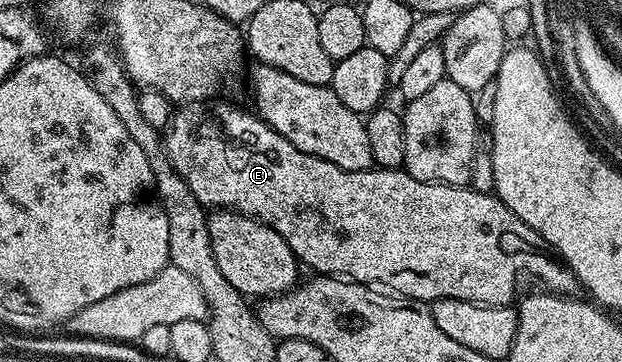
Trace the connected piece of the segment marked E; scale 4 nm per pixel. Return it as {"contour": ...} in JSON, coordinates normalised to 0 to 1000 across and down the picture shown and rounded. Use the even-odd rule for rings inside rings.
{"contour":[[[349,285],[342,287],[346,296],[339,301],[338,320],[333,329],[325,329],[326,298],[318,290],[299,290],[291,301],[281,304],[280,323],[264,365],[270,445],[283,467],[283,478],[296,500],[296,511],[302,511],[302,522],[309,522],[309,533],[315,533],[315,555],[322,555],[326,572],[383,583],[389,594],[399,597],[400,605],[418,608],[444,644],[450,644],[450,655],[457,655],[457,666],[469,688],[469,699],[481,729],[492,735],[494,727],[505,746],[505,754],[548,765],[590,787],[613,787],[616,796],[625,798],[629,807],[654,826],[677,826],[680,831],[738,826],[754,837],[770,837],[780,848],[822,845],[834,812],[833,790],[844,776],[846,760],[852,771],[860,771],[865,779],[860,785],[867,796],[905,820],[921,818],[928,807],[923,801],[931,801],[932,785],[928,765],[916,751],[915,738],[899,724],[889,702],[884,702],[884,707],[870,704],[865,693],[812,693],[807,685],[820,671],[820,627],[817,619],[807,616],[807,605],[825,608],[826,591],[823,577],[817,577],[817,566],[810,566],[810,555],[801,547],[799,536],[780,539],[762,525],[754,511],[728,517],[719,506],[677,506],[669,500],[669,489],[662,489],[650,467],[555,472],[540,456],[534,456],[534,445],[521,445],[514,434],[497,428],[482,412],[476,412],[476,401],[469,401],[469,390],[463,390],[455,373],[444,367],[444,356],[437,356],[434,343],[410,315],[407,304],[402,304],[404,309],[387,307],[386,298],[375,296],[370,285]]]}

